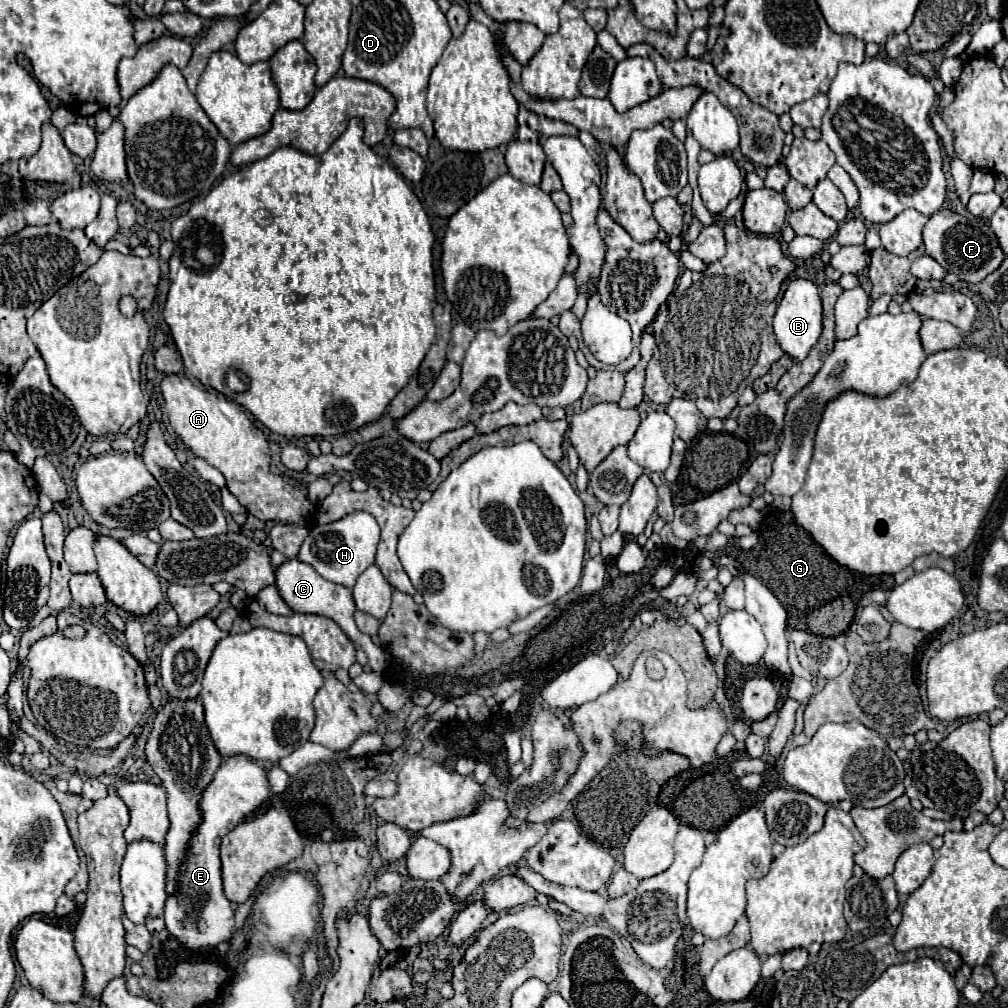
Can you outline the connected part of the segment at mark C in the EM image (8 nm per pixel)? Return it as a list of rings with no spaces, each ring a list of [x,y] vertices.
[[[289,559],[289,561],[285,561],[285,563],[275,571],[275,579],[277,579],[275,585],[277,585],[277,589],[279,589],[279,595],[283,597],[283,601],[285,601],[295,613],[315,613],[315,615],[323,615],[323,617],[333,619],[333,621],[341,627],[341,631],[343,631],[353,643],[357,643],[357,645],[367,653],[369,667],[371,667],[375,673],[383,673],[383,669],[387,667],[391,655],[389,655],[385,649],[373,645],[371,637],[369,637],[369,635],[363,635],[363,633],[355,627],[355,621],[353,621],[355,601],[353,601],[351,589],[323,579],[309,563],[303,563],[303,561],[299,561],[299,559]]]

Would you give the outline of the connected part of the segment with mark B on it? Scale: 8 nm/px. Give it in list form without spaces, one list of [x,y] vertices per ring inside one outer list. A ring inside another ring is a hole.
[[[793,279],[787,285],[787,291],[773,319],[773,329],[781,349],[787,355],[791,355],[795,361],[803,361],[821,335],[821,319],[823,319],[823,311],[821,311],[821,297],[819,297],[817,285],[809,279]]]

